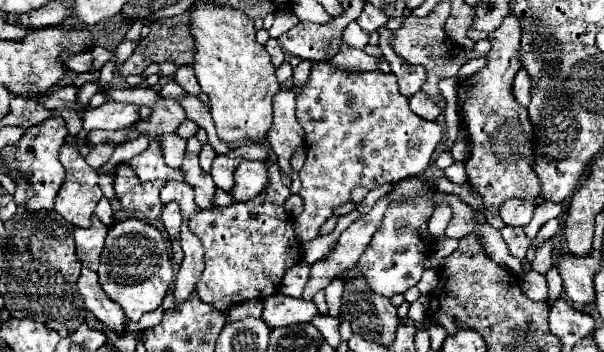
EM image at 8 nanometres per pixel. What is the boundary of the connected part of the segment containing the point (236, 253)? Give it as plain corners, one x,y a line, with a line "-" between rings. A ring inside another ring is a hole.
267,160
267,168
269,168
269,186
259,196
247,202
237,202
227,208
201,210
197,216
189,220
189,230
201,240
205,250
205,270
199,280
197,296
205,304
211,304
213,308
217,308
219,312
227,312
237,302
263,300
275,294
281,286
285,272
301,262
301,244
295,238
291,216
283,208
287,196
291,194
289,192
291,180
279,172
279,166
273,160

